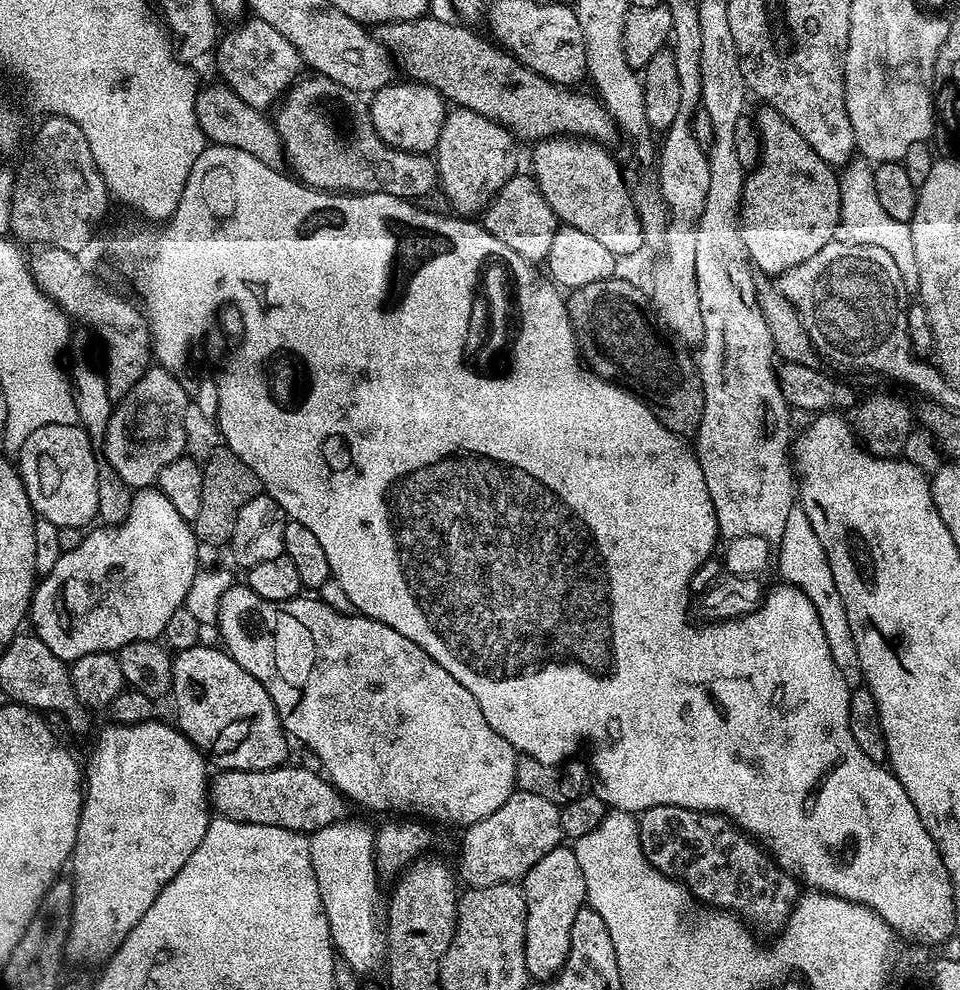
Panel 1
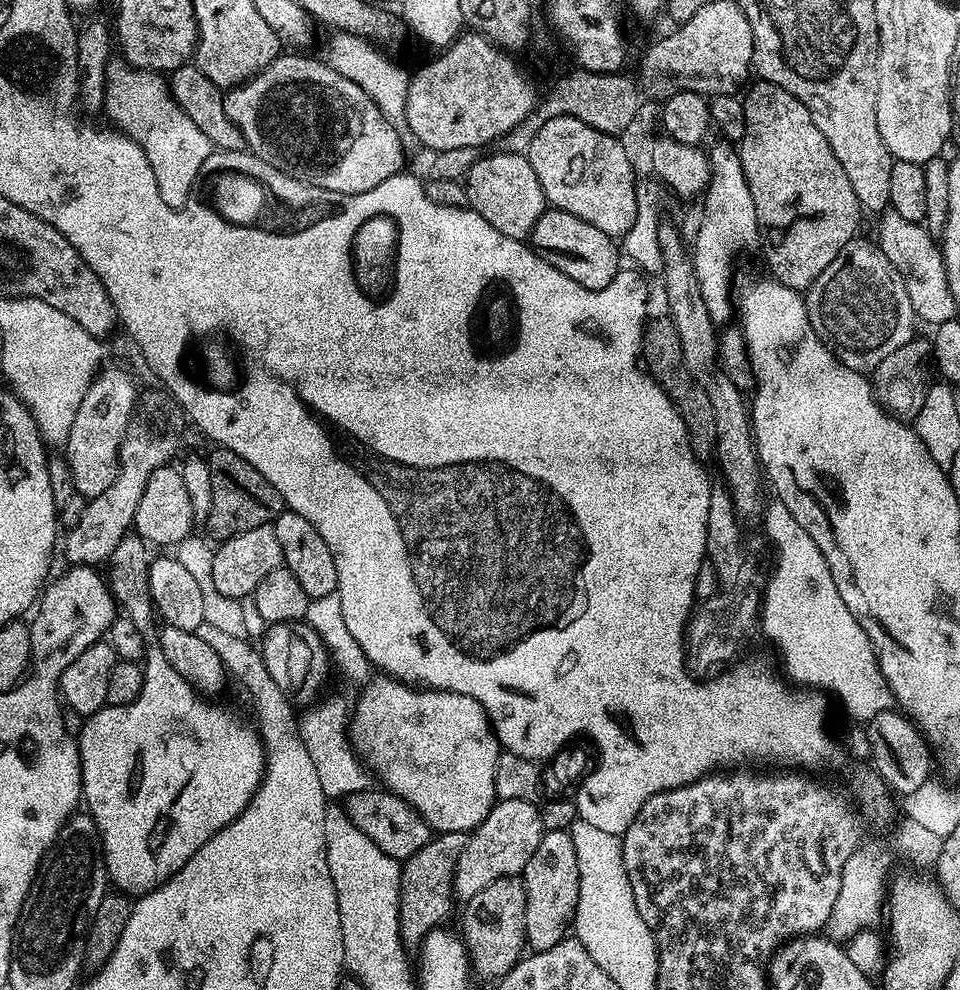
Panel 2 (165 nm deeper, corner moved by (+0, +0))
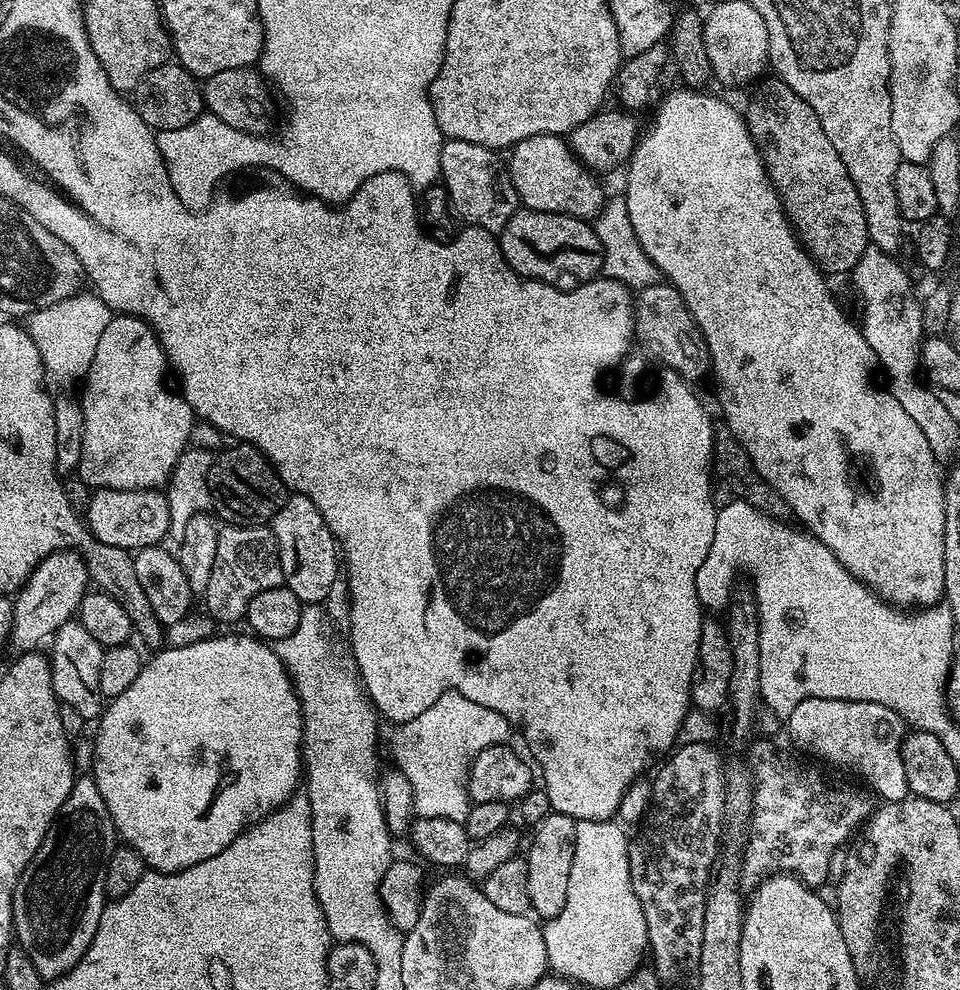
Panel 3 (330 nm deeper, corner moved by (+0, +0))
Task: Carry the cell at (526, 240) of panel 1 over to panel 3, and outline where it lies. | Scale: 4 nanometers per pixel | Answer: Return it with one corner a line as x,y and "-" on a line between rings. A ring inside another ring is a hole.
448,138
442,146
440,159
440,180
448,191
452,211
465,225
484,228
493,234
500,233
521,207
507,163
496,156
499,155
493,149
481,144

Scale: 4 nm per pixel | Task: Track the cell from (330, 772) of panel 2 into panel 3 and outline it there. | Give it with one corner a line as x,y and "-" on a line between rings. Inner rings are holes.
444,692
418,718
399,725
392,736
392,756
396,759
399,775
410,782
414,790
413,813
419,818
450,818
463,824
472,804
468,799
468,765
486,746
509,743
508,720
490,710
470,702
466,694

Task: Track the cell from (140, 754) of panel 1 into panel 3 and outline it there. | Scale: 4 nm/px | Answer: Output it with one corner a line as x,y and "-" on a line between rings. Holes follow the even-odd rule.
213,634
198,642
193,648
161,647
153,660
145,663
144,669
134,678
134,682
122,694
111,697
98,717
96,728
96,761
92,764
90,775
110,810
119,839
144,859
145,865
154,872
181,872
206,858
214,858
234,842
246,828
269,816
280,808
302,784
302,741
304,739
304,718
300,709
300,698
292,685
292,677
283,662
278,658
275,647
255,635
220,636

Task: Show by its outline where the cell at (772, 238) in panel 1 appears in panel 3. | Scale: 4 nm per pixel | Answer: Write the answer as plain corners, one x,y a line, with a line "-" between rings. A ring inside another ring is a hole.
771,78
752,96
752,101
748,104
748,112
746,108
746,123
753,140
756,142
756,149
760,152
760,157
764,160
764,165
768,171
768,177
772,179
772,185
775,186
776,192
780,195
780,202
784,205
784,215
787,216
792,223
792,231
796,233
800,243
804,246
804,251
815,260
816,264
825,273
844,272
851,273
852,268
858,262
858,258
862,258
862,254
870,246
868,239
868,231
866,230
866,214
862,210
862,198
858,198
858,190
854,190
854,182
850,178
850,174
846,170
846,166
842,166
842,158
838,158
838,150
834,150
830,138
826,138
826,130
822,130
822,122
818,122
818,114
814,114
814,110
810,110
810,106
802,98
798,98
798,94
794,94
794,90
790,90
790,86
786,86
778,78

